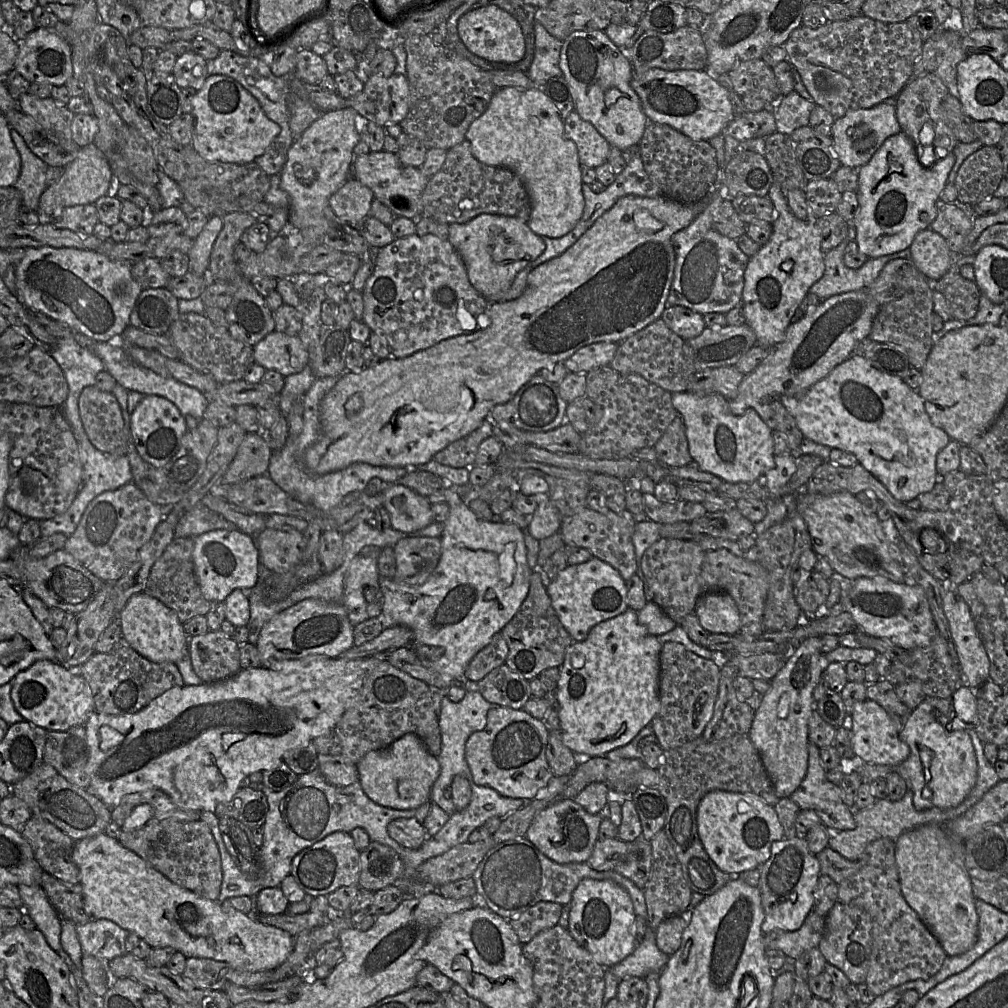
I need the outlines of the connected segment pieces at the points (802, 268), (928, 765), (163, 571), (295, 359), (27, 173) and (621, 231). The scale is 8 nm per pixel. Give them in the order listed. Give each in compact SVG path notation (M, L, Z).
M774 180L768 197L776 211L773 232L758 253L750 257L745 270L742 305L746 323L757 336L757 344L772 349L785 339L796 310L811 286L823 276L825 254L821 249L817 223L801 220L792 213L778 181Z
M926 697L912 710L904 728L898 732L899 738L910 748L909 757L896 766L868 764L856 760L855 769L865 782L886 778L890 773L898 773L913 792L916 810L930 808L948 809L957 807L969 795L977 780L977 760L971 735L966 730L947 730L936 718L936 710L949 716L952 698Z
M174 538L162 556L153 565L144 592L174 610L184 624L196 616L206 616L211 602L203 596L194 572L194 539Z
M274 330L254 348L254 362L284 377L299 373L308 364L309 352L298 335Z
M11 128L10 134L21 158L20 175L13 187L21 193L22 206L37 211L40 197L47 188L49 166L29 149L14 128Z
M715 186L708 196L692 204L682 203L665 196L648 198L629 195L622 197L610 210L600 216L564 253L538 265L529 274L527 287L520 297L510 301L490 303L488 311L489 319L478 318L478 324L475 330L466 331L462 335L445 339L430 348L420 350L404 358L391 356L380 360L372 367L364 367L360 371L345 371L320 403L321 432L317 441L303 455L305 468L311 473L323 475L344 469L356 462L365 462L375 466L403 468L425 464L433 459L438 451L445 448L451 442L477 429L485 419L490 419L489 415L494 406L509 401L523 385L532 377L538 375L542 369L552 367L557 363L563 363L584 346L599 342L620 343L652 322L660 319L664 310L668 307L667 300L676 266L676 252L672 243L672 237L695 219L703 210L704 205L709 201L712 192L718 188L718 186Z

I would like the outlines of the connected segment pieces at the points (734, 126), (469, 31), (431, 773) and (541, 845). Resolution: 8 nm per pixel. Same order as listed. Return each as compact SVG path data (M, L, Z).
M772 110L736 114L722 132L744 142L753 138L766 138L777 132L775 114Z
M485 5L466 12L458 21L458 32L464 45L485 60L515 64L525 56L525 39L520 24L496 5Z
M407 733L389 746L368 752L357 764L358 781L365 794L375 803L398 810L414 809L431 799L431 790L440 774L438 758L432 755L414 733Z
M572 799L552 803L540 811L527 830L526 838L545 856L559 864L587 862L598 840L603 813L592 815Z

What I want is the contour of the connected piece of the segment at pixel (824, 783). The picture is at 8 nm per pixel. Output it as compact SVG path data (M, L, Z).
M808 742L808 762L805 776L799 787L791 793L789 798L802 810L812 810L829 829L835 831L853 830L856 827L854 812L843 801L843 792L840 786L830 782L826 777L826 769L820 759L820 748Z

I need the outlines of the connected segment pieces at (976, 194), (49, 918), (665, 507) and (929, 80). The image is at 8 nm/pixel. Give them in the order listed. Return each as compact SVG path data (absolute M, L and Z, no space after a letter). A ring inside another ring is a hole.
M983 146L971 154L957 172L957 201L975 205L992 197L1003 178L1003 157L996 146Z
M18 885L24 911L32 918L45 937L48 945L65 961L70 972L75 967L70 956L60 943L61 917L52 906L45 891L40 886Z
M648 493L643 494L643 504L648 519L660 524L691 522L707 513L702 503L684 499L665 502Z
M932 72L923 77L911 79L894 100L901 131L915 145L918 160L924 167L930 167L937 160L945 158L948 153L953 152L955 146L959 143L942 107L942 101L949 93L948 87L941 78L935 72ZM942 136L947 136L950 139L951 145L948 148L939 146Z

